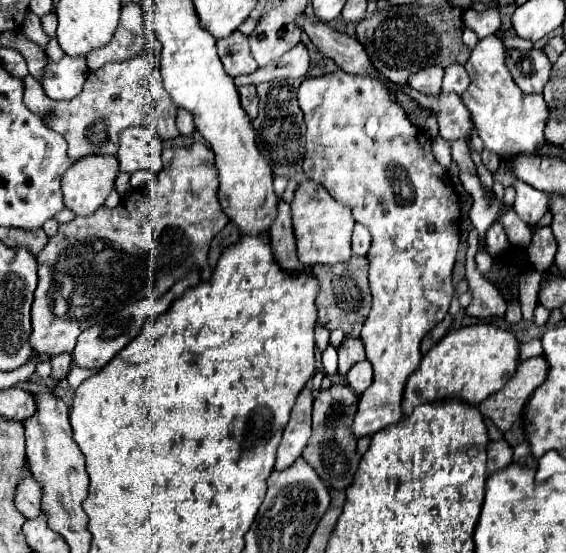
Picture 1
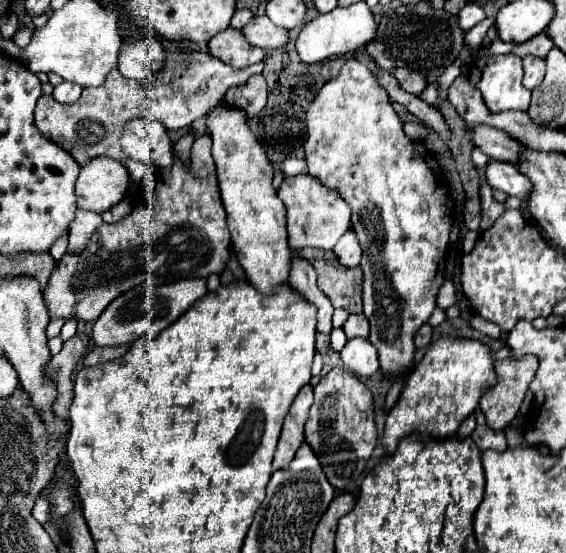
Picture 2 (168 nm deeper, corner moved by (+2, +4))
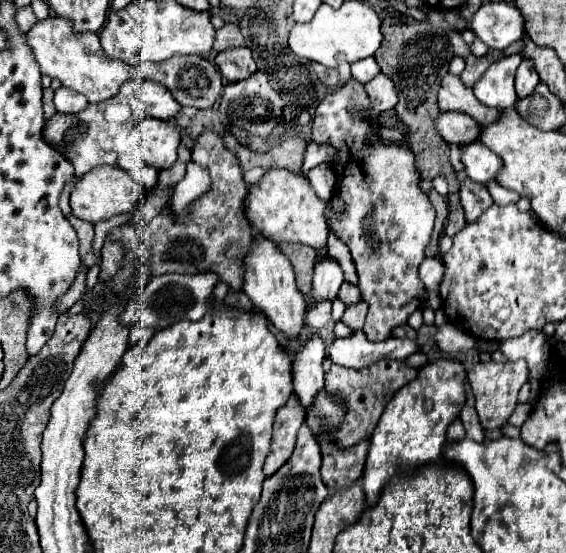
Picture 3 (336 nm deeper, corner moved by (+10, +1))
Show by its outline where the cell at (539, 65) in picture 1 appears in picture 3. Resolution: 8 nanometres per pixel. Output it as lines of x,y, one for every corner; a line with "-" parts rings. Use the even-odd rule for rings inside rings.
524,56
522,64
518,66
518,72
516,72
516,94
518,94
518,98
528,96
536,88
538,82
540,82
540,78
538,78
538,72
534,70
534,60

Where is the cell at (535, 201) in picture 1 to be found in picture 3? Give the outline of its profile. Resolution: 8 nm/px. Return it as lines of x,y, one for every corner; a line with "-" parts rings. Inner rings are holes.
482,142
462,146
462,162
466,168
466,174
480,184
488,184
490,180
496,180
496,176
502,170
502,160
490,152

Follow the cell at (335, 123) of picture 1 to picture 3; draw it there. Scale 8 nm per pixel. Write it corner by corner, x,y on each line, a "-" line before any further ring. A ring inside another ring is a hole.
350,78
318,104
310,120
310,142
336,150
330,160
336,174
334,198
344,204
344,210
336,214
332,208
328,226
350,248
358,272
358,288
362,300
368,304
364,334
368,340
382,342
422,306
426,288
418,278
418,266
426,258
424,250
434,230
434,208
420,188
422,178
414,164
414,154
408,148
384,140
380,136
382,126
368,114
370,98
364,84

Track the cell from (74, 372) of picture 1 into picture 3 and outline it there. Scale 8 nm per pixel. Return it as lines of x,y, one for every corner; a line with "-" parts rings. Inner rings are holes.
132,326
130,328
130,334
128,334
128,348
138,344
138,342
146,342
152,334
146,332
146,328
138,328
138,326

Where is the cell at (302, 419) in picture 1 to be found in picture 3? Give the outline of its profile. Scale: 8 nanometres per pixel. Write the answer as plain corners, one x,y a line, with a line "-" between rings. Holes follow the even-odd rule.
292,394
288,404
278,410
274,422
274,436
272,448
264,462
264,474
272,476
292,454
296,444
296,434
304,424
304,406
298,402
298,396

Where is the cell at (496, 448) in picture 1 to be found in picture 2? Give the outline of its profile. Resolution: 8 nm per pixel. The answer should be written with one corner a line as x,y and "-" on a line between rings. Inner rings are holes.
476,425
476,429
472,431
470,437
478,445
480,451
486,451
486,449
504,451
508,447
504,433
502,431
492,431
488,425

